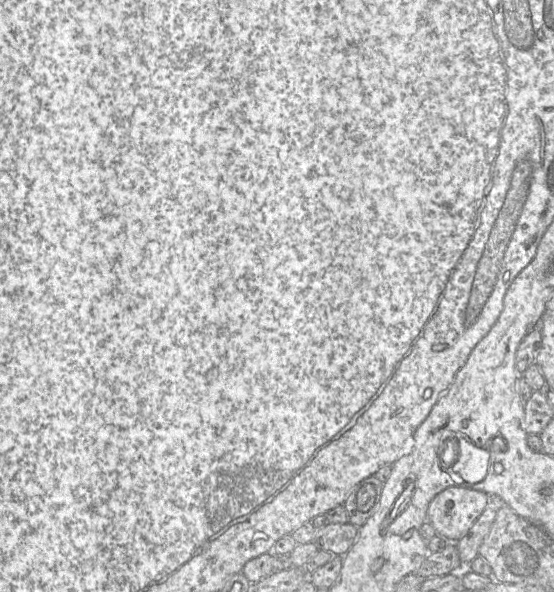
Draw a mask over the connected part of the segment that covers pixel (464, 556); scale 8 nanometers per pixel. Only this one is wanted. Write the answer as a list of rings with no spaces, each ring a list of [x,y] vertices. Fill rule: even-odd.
[[[488,500],[487,507],[474,522],[469,531],[456,542],[460,560],[463,566],[468,566],[478,555],[478,550],[495,520],[497,511],[493,504]]]

